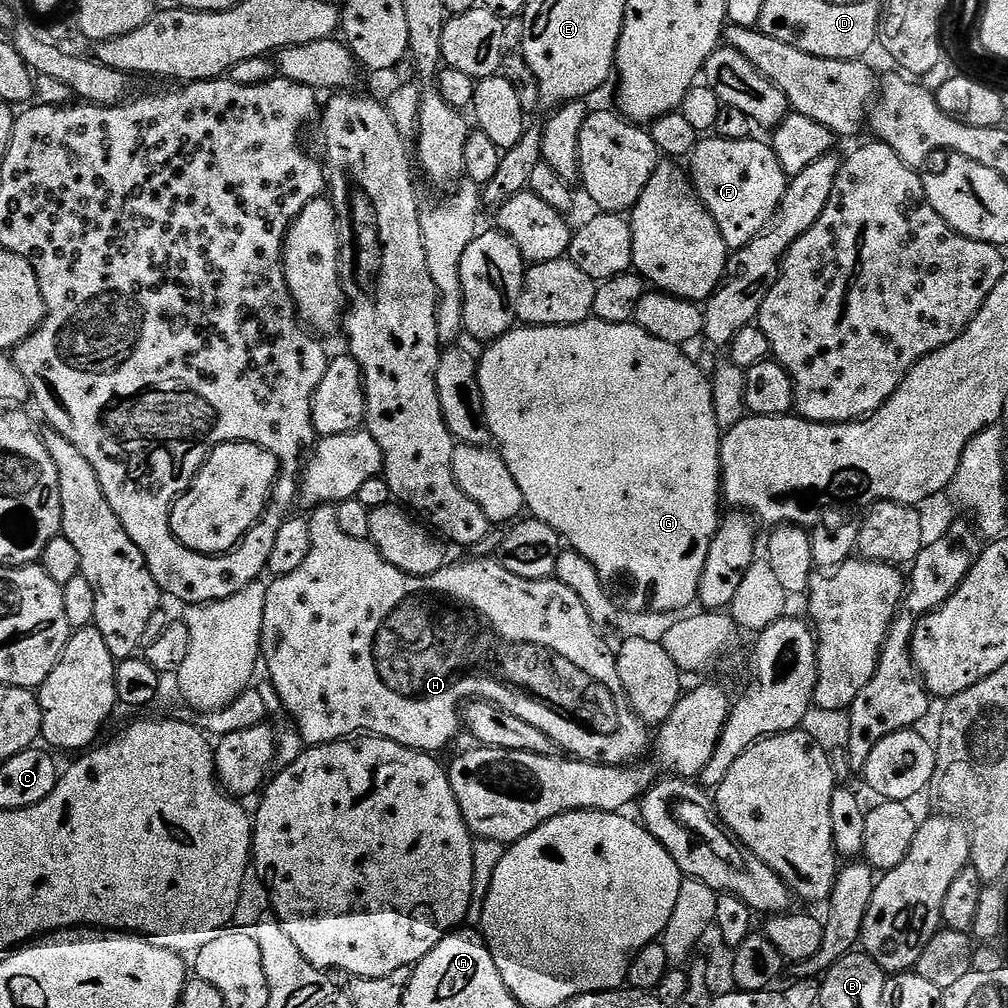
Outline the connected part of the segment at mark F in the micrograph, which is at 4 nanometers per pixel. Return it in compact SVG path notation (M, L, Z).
M713 135L697 143L690 163L692 185L714 218L729 250L745 248L771 225L780 211L780 203L790 179L782 170L771 143L764 141L763 144L759 138L723 140Z

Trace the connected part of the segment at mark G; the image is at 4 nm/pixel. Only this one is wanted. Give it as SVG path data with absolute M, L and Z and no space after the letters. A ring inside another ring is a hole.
M589 318L582 324L545 324L543 326L513 326L508 332L503 332L487 345L488 348L478 360L476 373L480 379L480 389L482 390L482 402L484 403L484 417L488 423L488 429L492 431L492 440L495 447L499 449L500 456L510 466L510 474L514 474L514 482L518 482L518 490L522 490L527 511L535 519L546 522L560 535L565 541L570 543L571 551L582 554L598 570L598 574L610 574L611 572L628 572L631 576L636 576L640 580L640 585L648 588L652 596L656 599L656 605L652 607L653 612L674 614L678 608L684 608L687 604L695 605L698 600L698 584L702 582L702 570L706 570L706 554L710 554L710 542L714 542L714 534L718 530L722 519L720 504L722 505L722 485L720 482L720 438L722 429L718 426L718 418L714 414L714 398L712 397L712 381L690 357L687 356L685 349L678 344L671 344L663 341L662 338L653 337L644 328L626 324L607 324L595 318Z

